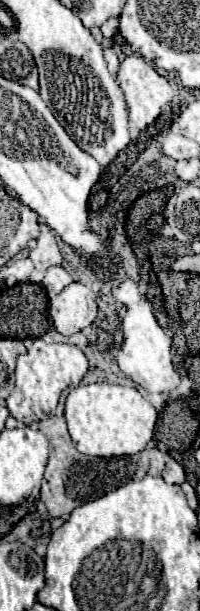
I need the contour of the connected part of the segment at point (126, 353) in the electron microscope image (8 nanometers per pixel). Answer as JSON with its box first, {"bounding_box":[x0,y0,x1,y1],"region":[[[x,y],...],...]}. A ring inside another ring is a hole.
{"bounding_box":[111,278,179,396],"region":[[[125,278],[117,286],[113,286],[111,294],[119,304],[127,308],[123,316],[123,346],[117,354],[117,364],[121,372],[127,374],[149,394],[169,396],[169,392],[179,386],[179,374],[173,368],[173,360],[171,360],[171,336],[157,324],[151,302],[141,292],[139,282]]]}

